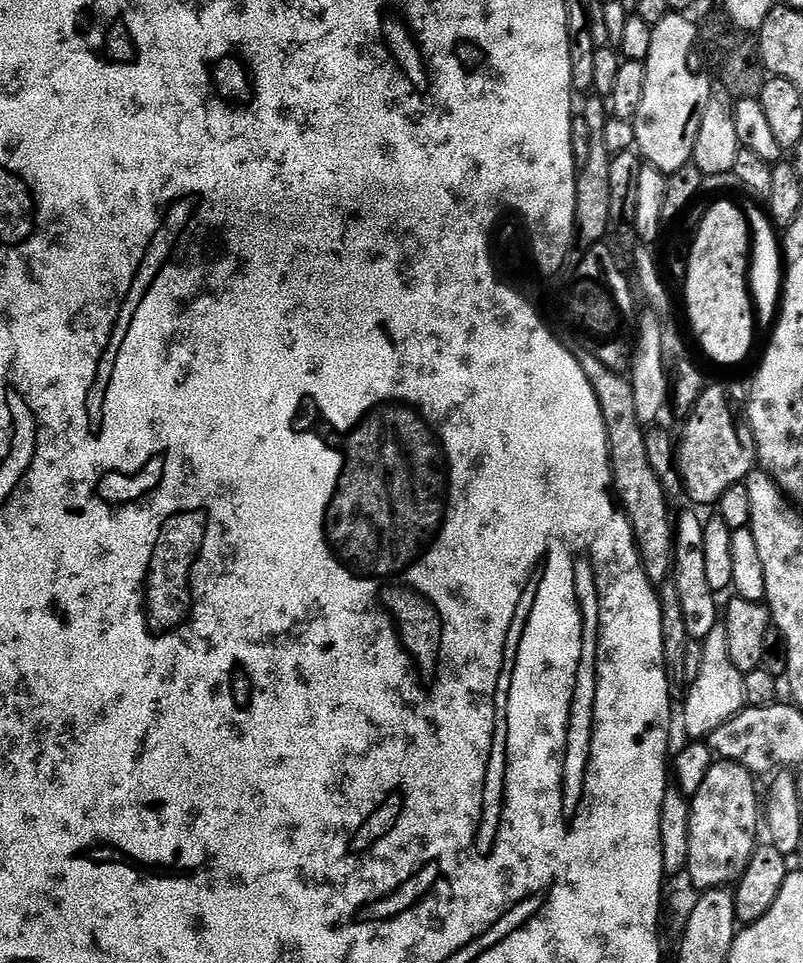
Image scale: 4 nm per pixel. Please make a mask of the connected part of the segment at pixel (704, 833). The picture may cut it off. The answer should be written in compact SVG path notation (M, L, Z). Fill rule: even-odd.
M717 759L715 761L720 765L720 768L712 764L709 772L705 776L705 781L702 782L701 788L696 791L695 795L691 797L690 803L692 805L692 813L690 814L690 854L688 855L688 867L686 871L692 876L693 884L699 890L707 890L710 888L723 888L725 886L735 885L736 881L740 879L741 874L746 870L746 866L750 862L750 858L754 854L754 850L758 846L758 832L753 830L752 824L755 824L757 827L761 827L762 824L762 800L761 797L755 798L752 800L752 794L758 790L758 780L754 775L751 780L748 780L750 776L744 776L744 765L739 764L738 767L732 768L735 761L728 759Z

